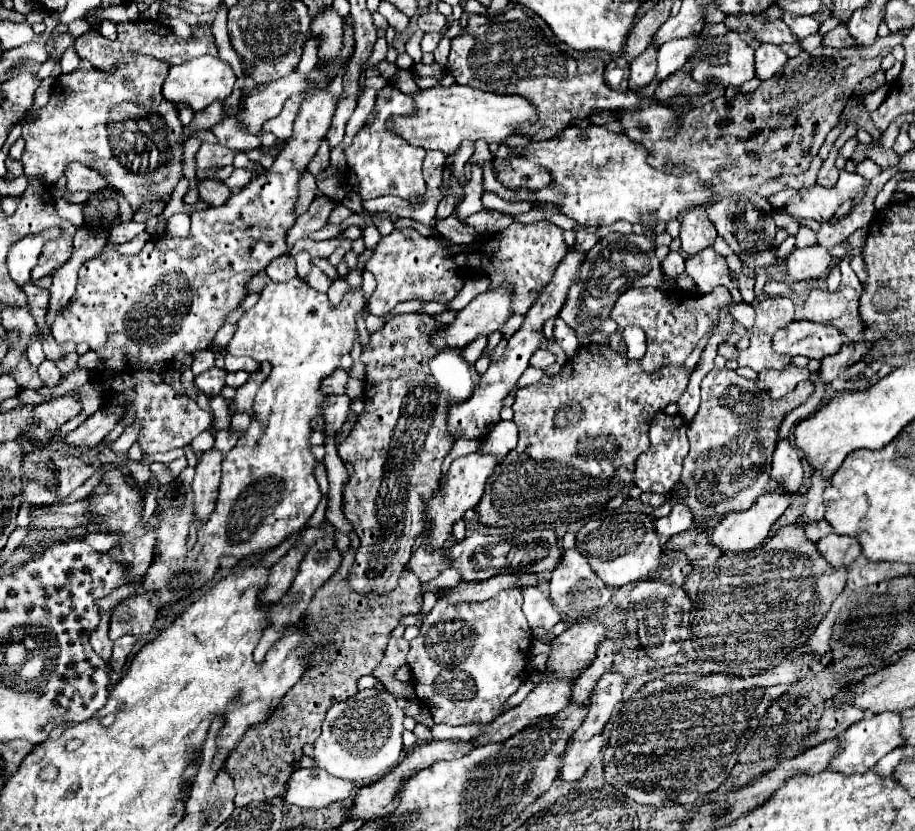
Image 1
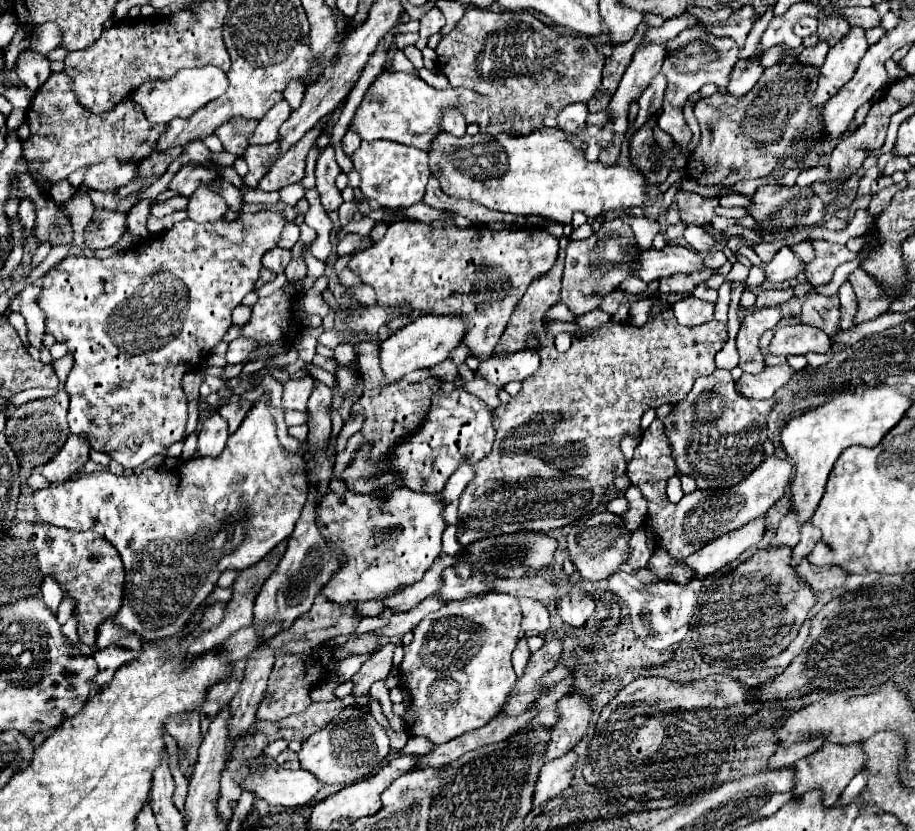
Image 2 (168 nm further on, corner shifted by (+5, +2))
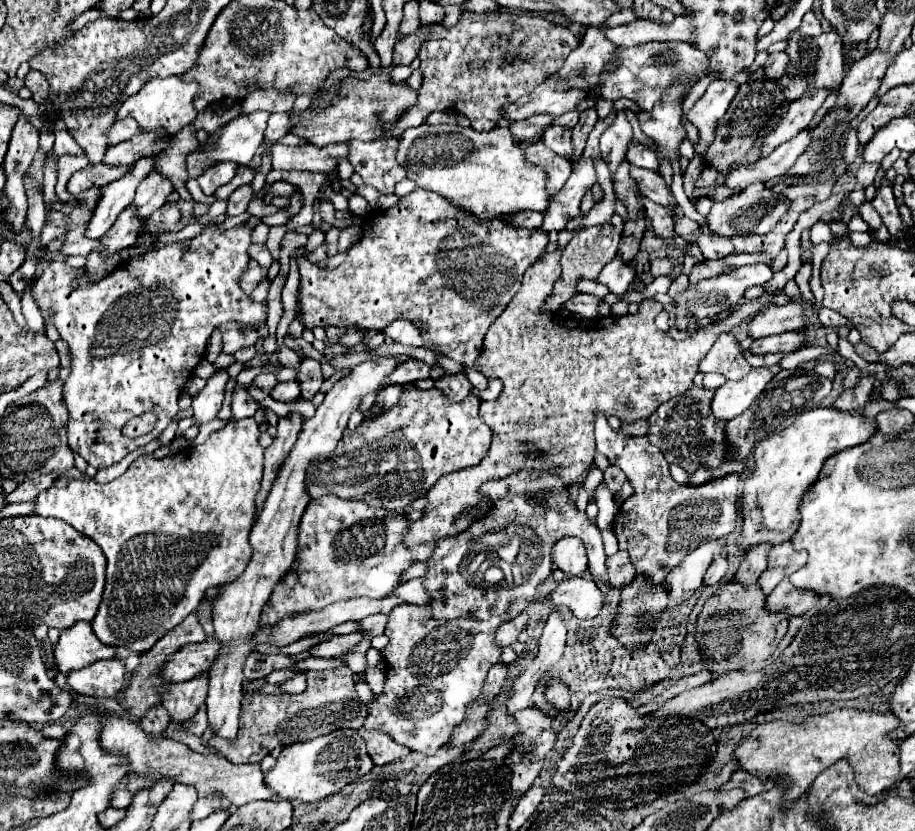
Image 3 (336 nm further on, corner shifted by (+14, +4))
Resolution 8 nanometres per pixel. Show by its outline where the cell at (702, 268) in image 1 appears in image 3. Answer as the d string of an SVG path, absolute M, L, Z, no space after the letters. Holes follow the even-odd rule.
M616 257L616 259L612 259L612 263L604 265L604 269L596 277L596 281L606 285L610 293L622 295L624 291L628 291L634 277L636 277L636 273L630 269L630 265L624 263L620 257Z

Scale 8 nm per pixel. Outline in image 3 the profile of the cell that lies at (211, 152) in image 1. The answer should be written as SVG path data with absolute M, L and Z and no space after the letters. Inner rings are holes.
M152 171L152 175L148 175L148 179L144 179L136 189L136 197L132 201L132 205L138 209L140 219L150 217L158 207L162 207L166 203L168 193L172 191L174 191L172 183L160 173Z

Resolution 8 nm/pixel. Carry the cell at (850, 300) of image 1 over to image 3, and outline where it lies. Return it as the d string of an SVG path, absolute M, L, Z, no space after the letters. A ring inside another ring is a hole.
M790 301L786 305L766 303L750 321L748 335L752 339L758 339L786 331L796 331L802 329L802 325L804 325L804 309L800 303L796 301Z

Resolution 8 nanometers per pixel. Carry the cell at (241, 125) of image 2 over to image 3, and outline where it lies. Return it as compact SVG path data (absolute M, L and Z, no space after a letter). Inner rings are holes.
M226 161L226 163L218 163L216 167L210 167L204 175L200 175L198 183L200 183L204 195L212 195L218 187L230 183L232 177L236 175L236 169L238 169L236 163Z

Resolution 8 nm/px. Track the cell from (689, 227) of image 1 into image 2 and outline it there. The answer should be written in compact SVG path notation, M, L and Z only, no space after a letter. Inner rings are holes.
M687 225L683 237L685 237L687 245L689 245L693 251L699 251L699 253L711 251L713 245L715 245L715 237L713 237L707 229L703 229L703 227L699 227L699 225Z

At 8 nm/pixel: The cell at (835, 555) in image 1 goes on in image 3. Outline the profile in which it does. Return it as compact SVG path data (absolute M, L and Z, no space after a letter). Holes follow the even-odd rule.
M784 579L768 597L766 597L766 609L770 613L780 613L780 611L788 611L790 617L798 617L798 615L806 615L812 609L825 609L831 601L828 595L808 595L806 591L798 591L794 589L794 585L790 585L788 579Z

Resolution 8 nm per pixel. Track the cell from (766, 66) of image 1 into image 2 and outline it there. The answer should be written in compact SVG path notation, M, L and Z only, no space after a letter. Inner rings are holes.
M739 59L731 73L727 91L735 97L741 97L761 79L761 75L763 75L763 65L759 59Z

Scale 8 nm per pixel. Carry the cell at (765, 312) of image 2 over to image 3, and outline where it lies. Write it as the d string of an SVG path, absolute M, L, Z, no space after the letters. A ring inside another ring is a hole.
M730 333L721 334L708 355L700 361L702 373L722 373L726 379L742 379L750 373L750 365L744 359L740 345L735 338L730 338Z

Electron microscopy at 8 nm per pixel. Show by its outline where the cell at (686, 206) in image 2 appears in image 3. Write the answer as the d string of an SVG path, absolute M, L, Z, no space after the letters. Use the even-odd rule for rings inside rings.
M630 165L630 173L632 173L632 179L636 179L636 185L638 185L638 191L652 199L654 203L660 203L664 205L670 213L672 213L672 195L668 193L668 187L664 183L664 179L656 173L656 171L650 171L650 169L642 169L642 167L636 167L636 165Z

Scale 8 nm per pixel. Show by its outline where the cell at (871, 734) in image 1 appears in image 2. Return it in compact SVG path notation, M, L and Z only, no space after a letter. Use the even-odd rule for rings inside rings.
M853 741L853 745L823 745L813 755L807 755L795 763L795 797L803 795L809 789L823 789L825 805L833 805L835 799L841 795L841 791L847 787L847 783L865 767L865 751L861 749L861 741Z

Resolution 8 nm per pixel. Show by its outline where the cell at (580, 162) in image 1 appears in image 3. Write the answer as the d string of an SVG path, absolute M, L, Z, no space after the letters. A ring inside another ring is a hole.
M424 123L404 131L396 159L418 187L442 195L456 209L478 219L494 219L524 209L546 211L550 203L544 171L526 163L524 149L506 127L474 131L460 125Z

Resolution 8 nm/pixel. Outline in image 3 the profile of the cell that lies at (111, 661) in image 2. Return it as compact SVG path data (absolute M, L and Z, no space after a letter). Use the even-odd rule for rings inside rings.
M118 659L96 661L88 667L68 673L68 685L82 695L116 697L124 685L124 663Z

